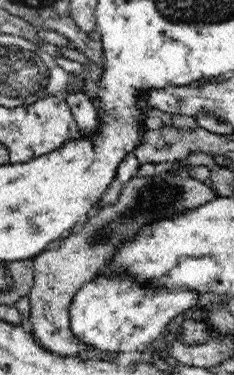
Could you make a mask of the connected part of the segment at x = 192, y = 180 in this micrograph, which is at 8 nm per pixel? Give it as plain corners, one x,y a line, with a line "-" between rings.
166,172
145,177
134,176
122,187
116,202
105,204
98,213
94,213
92,216
88,215
72,233
60,241
56,249
43,251
34,257
34,287
28,295
30,315
27,317
32,325
28,330
34,332
35,337
44,348
52,350
56,354
74,357
84,349
91,349
91,345
85,345
71,330
69,309
76,293
79,293
86,282
93,281
93,277
100,273
104,265
107,265
115,249
123,241
131,240
138,232
142,231
142,227
146,227
150,223
158,224
162,220
174,220
175,217
191,212
192,209
198,209
200,205
205,205
216,197
218,195
208,185
208,181
198,181
193,175
176,175
176,173

